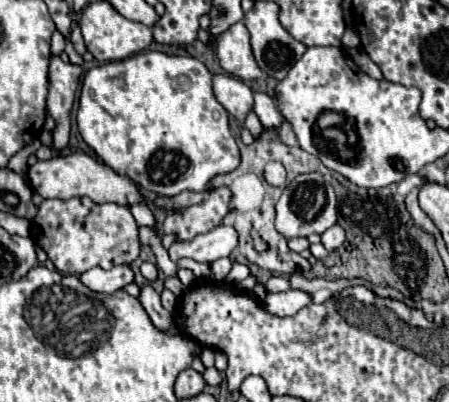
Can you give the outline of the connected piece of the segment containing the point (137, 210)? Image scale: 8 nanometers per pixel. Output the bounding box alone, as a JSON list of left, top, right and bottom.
[128,204,154,226]

